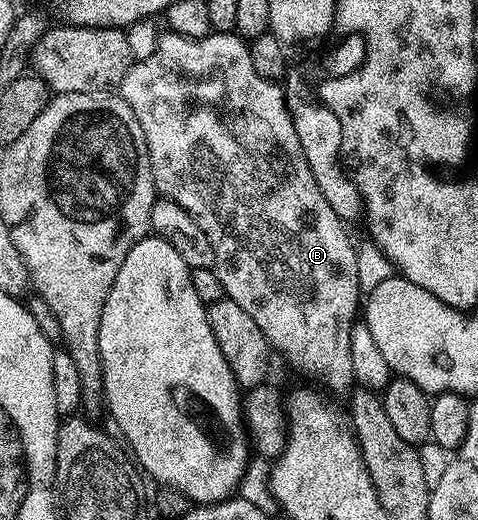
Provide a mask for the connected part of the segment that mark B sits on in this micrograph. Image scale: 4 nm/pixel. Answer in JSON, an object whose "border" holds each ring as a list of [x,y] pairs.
{"border":[[[165,32],[157,42],[157,47],[145,59],[134,61],[129,67],[127,76],[123,78],[119,93],[125,103],[135,112],[135,120],[139,120],[139,128],[143,128],[143,136],[147,140],[147,152],[151,160],[153,183],[157,186],[158,195],[171,199],[179,204],[203,228],[211,248],[215,252],[215,269],[225,289],[225,297],[235,300],[255,324],[267,336],[270,347],[274,351],[282,350],[295,365],[326,382],[324,389],[348,391],[354,385],[351,368],[351,328],[359,318],[359,299],[361,294],[361,266],[357,263],[357,250],[349,239],[346,223],[327,204],[327,196],[319,190],[315,176],[303,156],[303,148],[299,144],[299,136],[295,132],[293,117],[289,114],[289,105],[285,102],[285,91],[272,78],[259,76],[255,72],[255,64],[251,60],[251,52],[246,39],[236,33],[218,34],[210,32],[206,38],[188,38],[182,34]]]}

